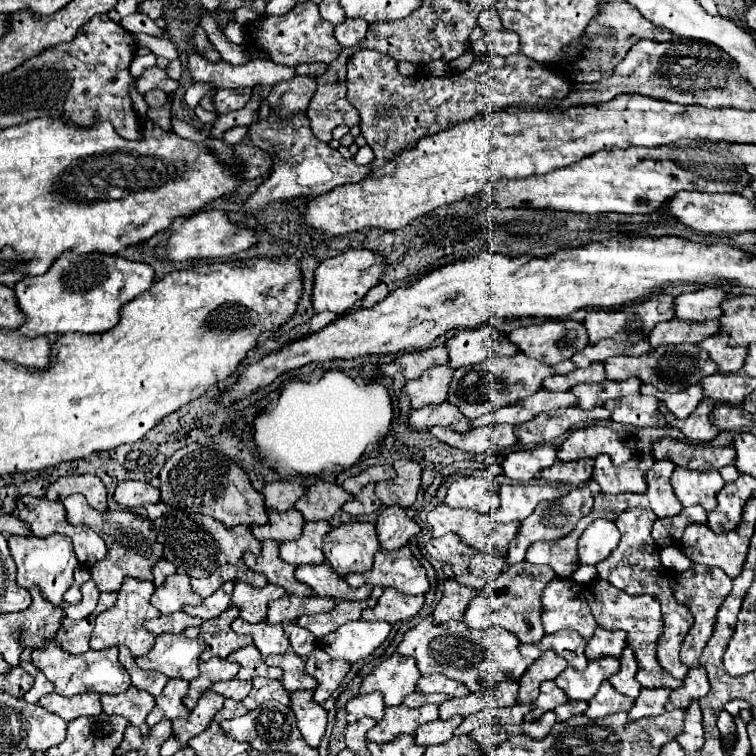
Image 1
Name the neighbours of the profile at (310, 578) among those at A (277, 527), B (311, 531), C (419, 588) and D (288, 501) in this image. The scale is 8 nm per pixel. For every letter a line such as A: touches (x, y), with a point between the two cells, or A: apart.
A: apart
B: touches (311, 564)
C: touches (357, 586)
D: apart

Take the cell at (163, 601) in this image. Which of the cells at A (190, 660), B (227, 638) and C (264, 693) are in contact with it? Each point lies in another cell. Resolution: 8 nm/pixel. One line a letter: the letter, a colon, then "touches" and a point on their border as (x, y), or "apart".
A: apart
B: apart
C: apart

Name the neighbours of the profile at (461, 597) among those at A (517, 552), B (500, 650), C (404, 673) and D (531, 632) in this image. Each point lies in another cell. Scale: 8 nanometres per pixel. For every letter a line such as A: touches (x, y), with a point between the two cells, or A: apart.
A: apart
B: touches (447, 620)
C: apart
D: touches (468, 605)

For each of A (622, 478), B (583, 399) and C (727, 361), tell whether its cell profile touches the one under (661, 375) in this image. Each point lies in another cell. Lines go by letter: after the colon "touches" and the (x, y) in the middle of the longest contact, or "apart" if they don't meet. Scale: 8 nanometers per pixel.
A: apart
B: touches (624, 380)
C: touches (707, 356)

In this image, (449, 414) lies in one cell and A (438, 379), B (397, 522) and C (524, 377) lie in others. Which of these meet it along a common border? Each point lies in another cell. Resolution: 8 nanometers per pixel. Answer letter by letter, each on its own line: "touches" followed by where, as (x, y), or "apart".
A: touches (427, 404)
B: apart
C: touches (458, 410)

